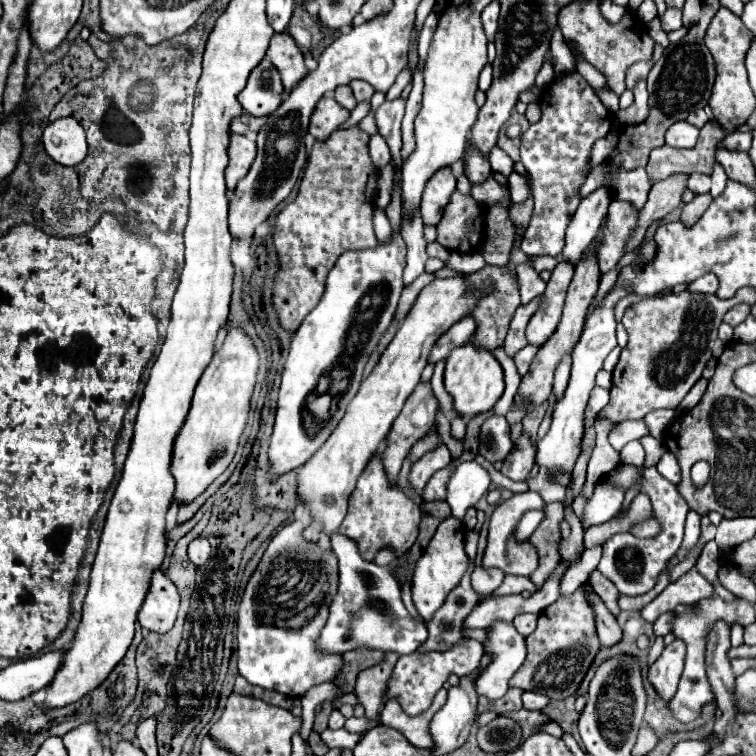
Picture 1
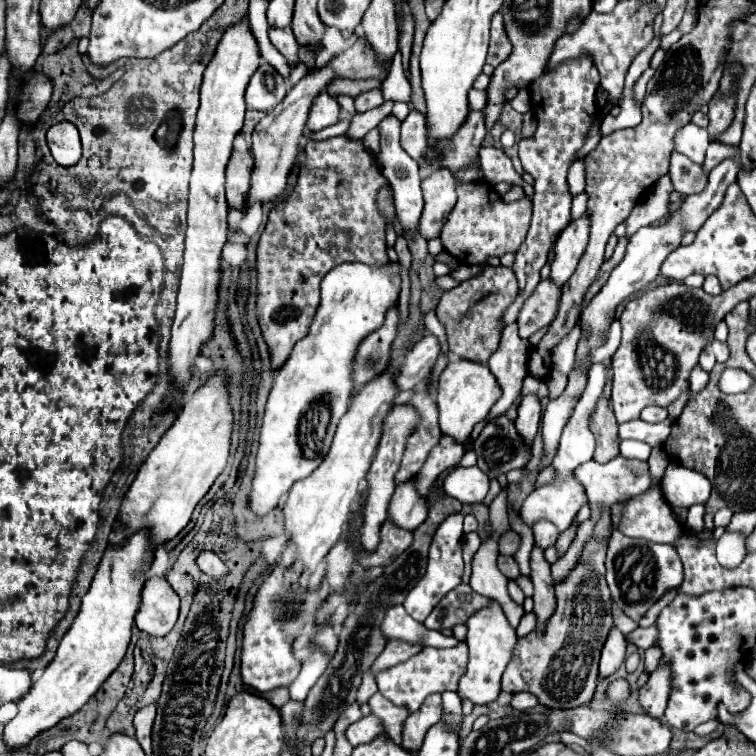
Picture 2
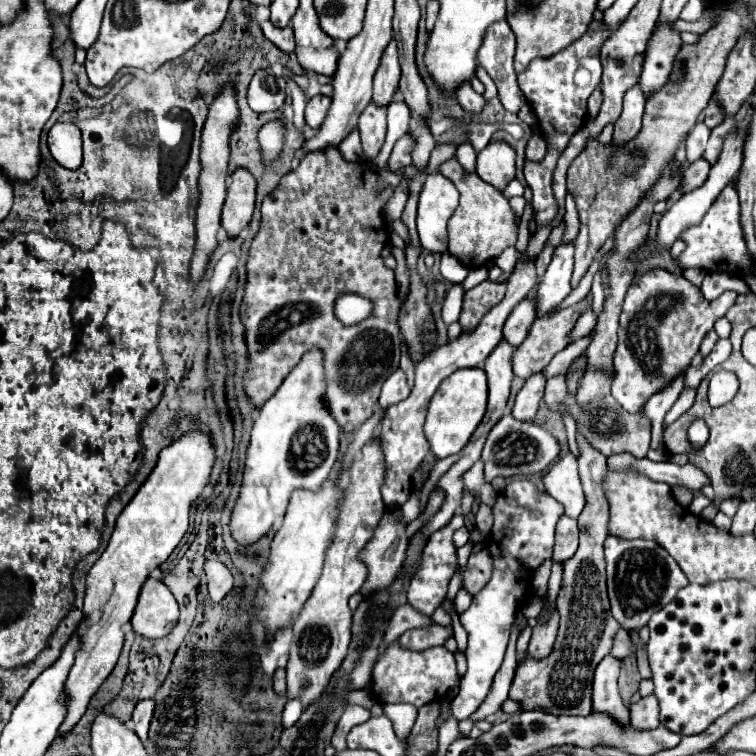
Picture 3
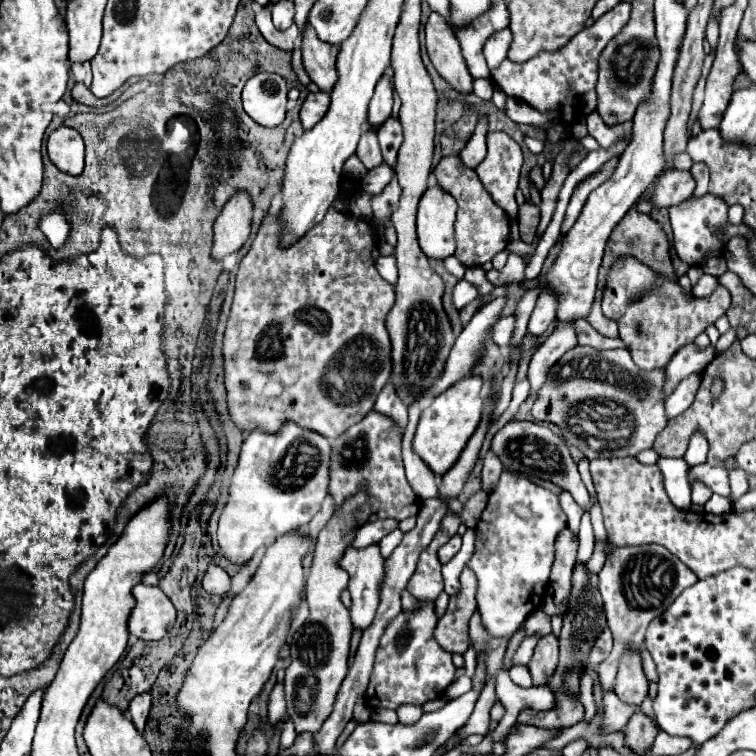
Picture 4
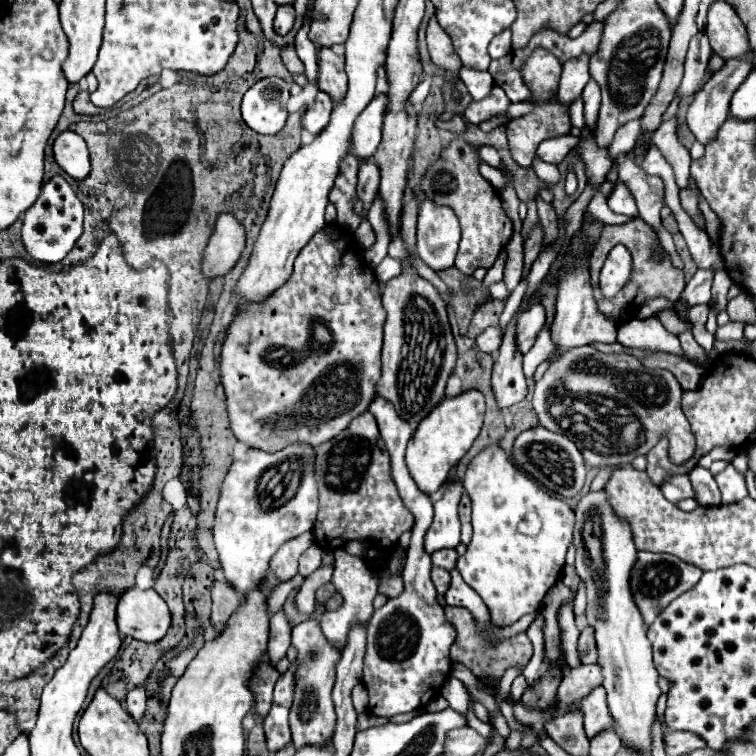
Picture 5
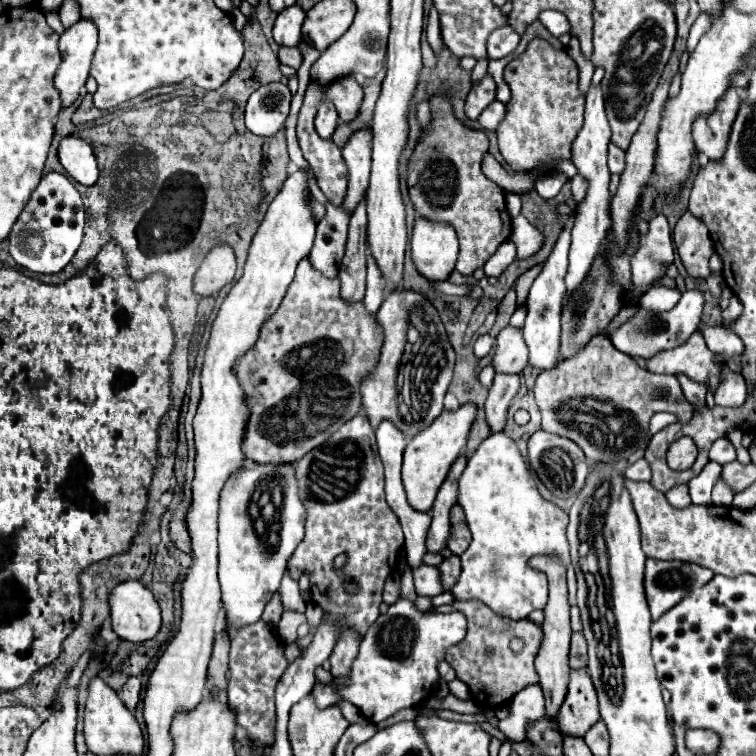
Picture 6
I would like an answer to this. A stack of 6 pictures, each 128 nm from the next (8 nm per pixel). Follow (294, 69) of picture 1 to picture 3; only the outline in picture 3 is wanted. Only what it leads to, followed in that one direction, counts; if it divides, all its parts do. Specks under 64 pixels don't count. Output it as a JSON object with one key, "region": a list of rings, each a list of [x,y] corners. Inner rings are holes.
{"region":[[[264,22],[260,24],[264,36],[278,48],[282,48],[284,52],[292,52],[296,48],[294,44],[294,32],[292,28],[276,28],[272,22]]]}

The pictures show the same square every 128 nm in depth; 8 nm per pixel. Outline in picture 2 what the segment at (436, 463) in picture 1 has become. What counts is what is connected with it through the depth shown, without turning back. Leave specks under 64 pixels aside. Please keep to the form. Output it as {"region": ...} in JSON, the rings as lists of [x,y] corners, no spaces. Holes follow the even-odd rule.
{"region":[[[408,480],[408,484],[400,484],[388,504],[388,520],[402,530],[416,530],[426,520],[426,516],[426,500],[416,496],[412,480]]]}

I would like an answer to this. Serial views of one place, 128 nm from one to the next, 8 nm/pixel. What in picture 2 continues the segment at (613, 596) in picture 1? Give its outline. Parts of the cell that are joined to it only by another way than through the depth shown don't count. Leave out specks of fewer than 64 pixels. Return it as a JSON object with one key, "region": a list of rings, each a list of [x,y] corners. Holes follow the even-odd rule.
{"region":[[[614,604],[614,620],[616,620],[616,628],[618,628],[622,634],[630,634],[630,632],[634,632],[639,626],[638,622],[630,620],[616,604]]]}

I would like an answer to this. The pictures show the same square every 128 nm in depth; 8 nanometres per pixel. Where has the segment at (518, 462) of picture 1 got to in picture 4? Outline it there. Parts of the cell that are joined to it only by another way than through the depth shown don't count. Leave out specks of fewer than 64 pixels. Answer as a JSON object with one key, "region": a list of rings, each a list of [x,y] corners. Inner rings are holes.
{"region":[[[562,320],[558,328],[538,348],[538,352],[530,362],[528,380],[532,390],[540,390],[544,386],[544,380],[548,378],[548,370],[552,368],[552,364],[556,364],[568,350],[576,346],[578,346],[578,340],[574,330],[574,320]]]}

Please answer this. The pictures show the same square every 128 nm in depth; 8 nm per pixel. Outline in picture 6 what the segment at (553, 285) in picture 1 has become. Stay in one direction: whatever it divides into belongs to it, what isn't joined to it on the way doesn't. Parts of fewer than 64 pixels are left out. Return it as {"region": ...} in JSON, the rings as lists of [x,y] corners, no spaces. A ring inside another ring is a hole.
{"region":[[[488,334],[480,336],[480,338],[476,340],[476,344],[474,344],[474,356],[476,356],[478,360],[486,358],[486,356],[490,354],[490,350],[492,350],[492,342],[494,342],[494,340],[492,340]]]}

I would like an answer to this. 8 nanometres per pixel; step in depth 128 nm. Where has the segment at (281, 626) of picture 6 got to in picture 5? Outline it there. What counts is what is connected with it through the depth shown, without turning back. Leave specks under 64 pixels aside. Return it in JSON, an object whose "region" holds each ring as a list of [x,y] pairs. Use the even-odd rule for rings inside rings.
{"region":[[[344,548],[334,550],[334,556],[336,556],[336,568],[334,568],[332,584],[334,584],[336,592],[342,594],[344,602],[342,602],[342,606],[338,610],[324,612],[324,616],[320,618],[318,626],[322,628],[322,632],[324,632],[328,642],[332,642],[334,646],[340,646],[340,650],[344,650],[346,642],[348,642],[348,630],[352,628],[352,624],[354,622],[360,624],[360,620],[362,620],[362,624],[366,624],[372,618],[372,612],[374,612],[372,600],[378,594],[378,576],[360,558],[346,554]],[[300,586],[296,587],[288,596],[286,600],[286,604],[284,604],[284,612],[286,612],[286,618],[288,618],[288,622],[290,622],[290,628],[294,628],[294,626],[298,626],[300,622],[304,622],[304,620],[314,620],[314,614],[310,614],[310,616],[300,616],[300,612],[296,609],[294,605],[294,597],[297,594]]]}

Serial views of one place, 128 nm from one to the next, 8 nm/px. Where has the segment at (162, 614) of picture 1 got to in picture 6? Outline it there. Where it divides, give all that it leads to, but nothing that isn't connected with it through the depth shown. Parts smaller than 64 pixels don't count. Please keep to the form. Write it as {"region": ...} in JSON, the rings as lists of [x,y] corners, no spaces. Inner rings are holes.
{"region":[[[138,580],[116,584],[108,596],[110,626],[118,638],[128,642],[146,642],[160,630],[160,606],[152,592]]]}

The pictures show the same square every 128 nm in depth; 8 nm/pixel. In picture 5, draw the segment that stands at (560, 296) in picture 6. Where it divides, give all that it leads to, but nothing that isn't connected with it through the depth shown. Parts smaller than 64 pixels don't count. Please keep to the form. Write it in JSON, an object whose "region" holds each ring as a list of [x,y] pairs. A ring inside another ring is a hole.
{"region":[[[544,324],[544,328],[538,332],[536,336],[536,342],[534,346],[530,348],[530,352],[524,356],[524,374],[526,378],[532,378],[536,368],[542,364],[542,362],[548,362],[548,360],[554,360],[558,354],[558,348],[556,344],[552,342],[552,332],[550,328]]]}

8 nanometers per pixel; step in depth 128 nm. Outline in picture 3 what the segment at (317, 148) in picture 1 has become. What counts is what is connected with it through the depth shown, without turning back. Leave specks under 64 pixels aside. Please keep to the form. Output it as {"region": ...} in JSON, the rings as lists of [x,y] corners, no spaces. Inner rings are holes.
{"region":[[[328,148],[324,152],[310,152],[300,166],[284,176],[276,190],[264,198],[260,230],[248,252],[248,278],[240,304],[240,322],[248,344],[248,368],[242,388],[254,408],[260,408],[276,394],[284,378],[310,348],[318,348],[324,352],[324,404],[340,430],[352,434],[372,416],[384,380],[398,370],[400,332],[396,328],[396,316],[400,300],[394,272],[382,264],[380,256],[388,238],[382,206],[388,196],[392,196],[392,190],[386,188],[378,194],[374,190],[376,182],[378,176],[366,164],[346,162],[338,148]],[[344,292],[356,292],[372,300],[374,308],[370,318],[354,326],[344,326],[334,314],[334,302]]]}

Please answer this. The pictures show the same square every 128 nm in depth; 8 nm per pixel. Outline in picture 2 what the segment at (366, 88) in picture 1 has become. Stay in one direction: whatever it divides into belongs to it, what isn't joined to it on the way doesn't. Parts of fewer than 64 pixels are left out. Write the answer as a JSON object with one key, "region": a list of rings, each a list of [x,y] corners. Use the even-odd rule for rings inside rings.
{"region":[[[376,88],[376,90],[370,90],[370,92],[364,92],[360,94],[356,100],[356,112],[362,114],[366,110],[372,110],[372,108],[378,108],[384,104],[384,98],[382,98],[382,92]]]}

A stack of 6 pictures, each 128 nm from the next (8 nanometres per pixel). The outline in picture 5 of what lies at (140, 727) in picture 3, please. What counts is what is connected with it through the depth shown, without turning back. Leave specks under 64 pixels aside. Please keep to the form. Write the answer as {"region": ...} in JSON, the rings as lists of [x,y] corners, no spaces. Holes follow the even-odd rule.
{"region":[[[136,686],[136,688],[132,688],[128,692],[128,696],[126,696],[126,708],[132,714],[132,718],[136,722],[140,722],[144,710],[146,710],[146,692],[144,692],[144,686]]]}

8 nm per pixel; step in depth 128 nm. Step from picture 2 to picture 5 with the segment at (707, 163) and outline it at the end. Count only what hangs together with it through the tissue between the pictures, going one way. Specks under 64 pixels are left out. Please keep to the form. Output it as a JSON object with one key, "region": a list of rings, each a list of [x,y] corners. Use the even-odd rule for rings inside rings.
{"region":[[[618,154],[614,158],[616,166],[618,166],[618,180],[626,184],[626,188],[630,190],[632,198],[636,200],[640,218],[657,232],[660,244],[665,252],[670,256],[673,265],[682,270],[684,265],[676,251],[672,235],[662,226],[660,222],[660,208],[664,206],[662,202],[662,194],[664,194],[664,186],[662,180],[658,176],[650,176],[642,170],[642,166],[630,158],[628,154]]]}

